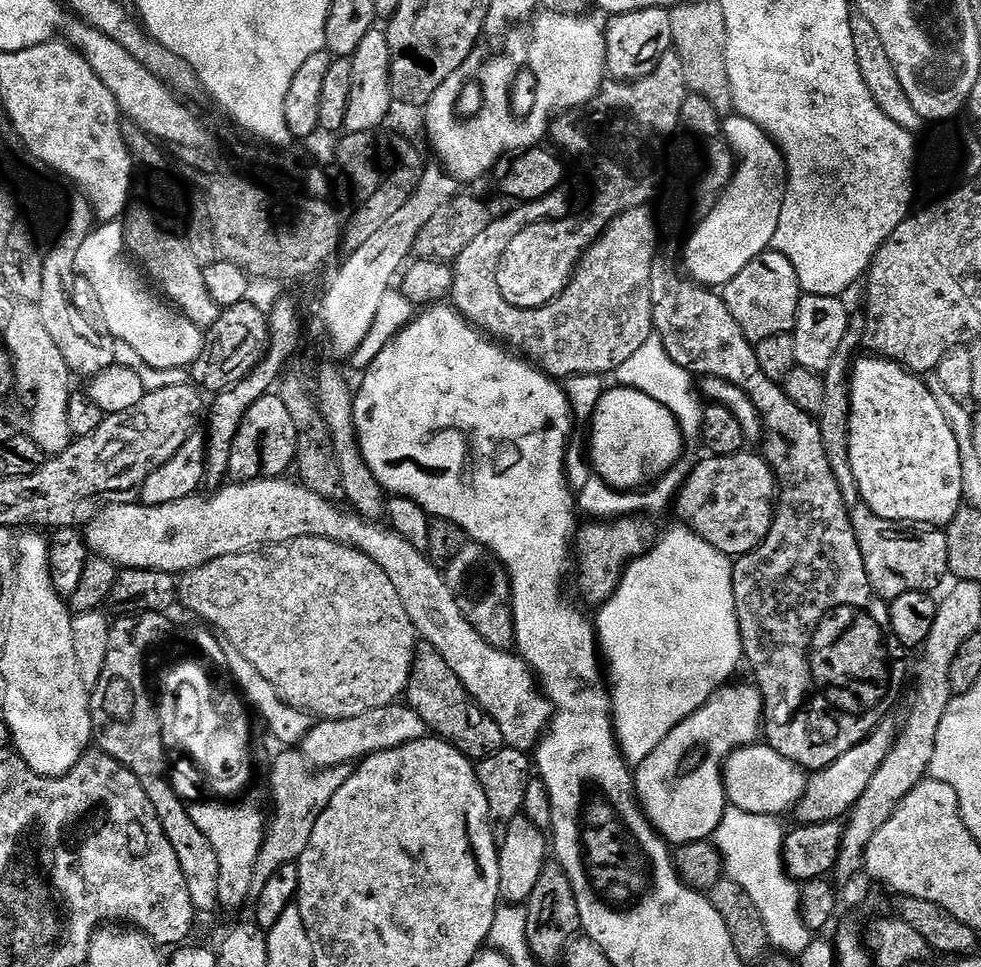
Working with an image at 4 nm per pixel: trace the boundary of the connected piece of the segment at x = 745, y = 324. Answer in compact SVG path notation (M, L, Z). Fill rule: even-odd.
M775 250L759 252L746 265L742 274L723 285L722 295L730 314L742 326L744 337L750 342L759 342L771 336L783 336L791 333L796 326L796 315L800 305L801 291L798 274L782 253Z

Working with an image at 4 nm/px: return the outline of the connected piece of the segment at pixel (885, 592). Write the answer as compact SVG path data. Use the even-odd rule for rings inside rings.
M861 502L851 509L851 519L856 529L857 542L861 548L862 558L866 566L868 580L872 583L872 590L885 602L897 600L902 594L907 592L927 592L931 593L939 580L948 570L948 533L941 530L939 534L929 534L927 530L921 536L916 536L918 540L904 540L902 522L895 520L883 520L881 516L875 516L868 509L867 504Z

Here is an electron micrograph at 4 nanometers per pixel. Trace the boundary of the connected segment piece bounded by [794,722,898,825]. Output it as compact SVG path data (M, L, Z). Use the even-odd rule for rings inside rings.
M891 722L878 725L861 744L854 746L842 758L826 768L821 768L808 781L808 789L804 791L804 797L794 809L794 816L797 816L801 825L806 824L827 824L839 821L839 816L847 817L854 808L862 794L865 793L870 780L890 754L897 740L898 728Z

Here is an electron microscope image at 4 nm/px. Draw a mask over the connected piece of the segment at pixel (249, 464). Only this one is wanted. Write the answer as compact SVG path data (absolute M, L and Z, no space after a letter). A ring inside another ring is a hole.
M271 394L258 398L258 402L254 402L250 410L246 410L242 426L238 426L238 434L234 438L234 450L230 450L228 471L240 482L283 477L287 473L284 471L295 465L297 443L297 427L294 418L290 418L285 403Z

